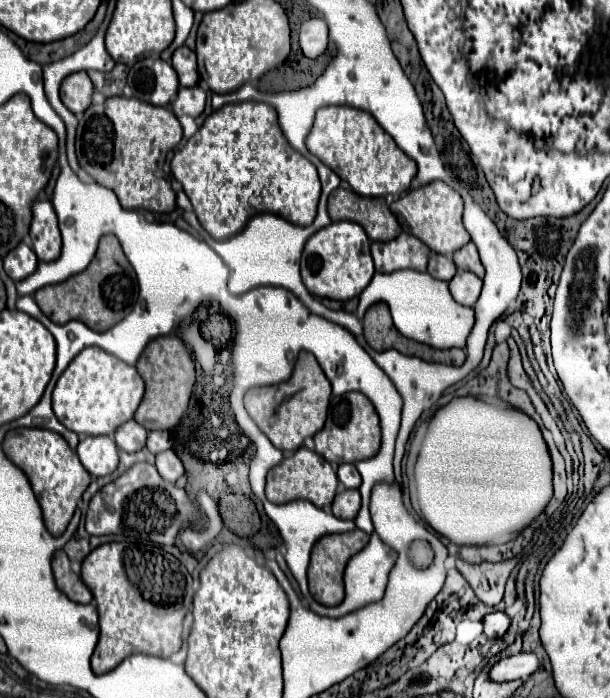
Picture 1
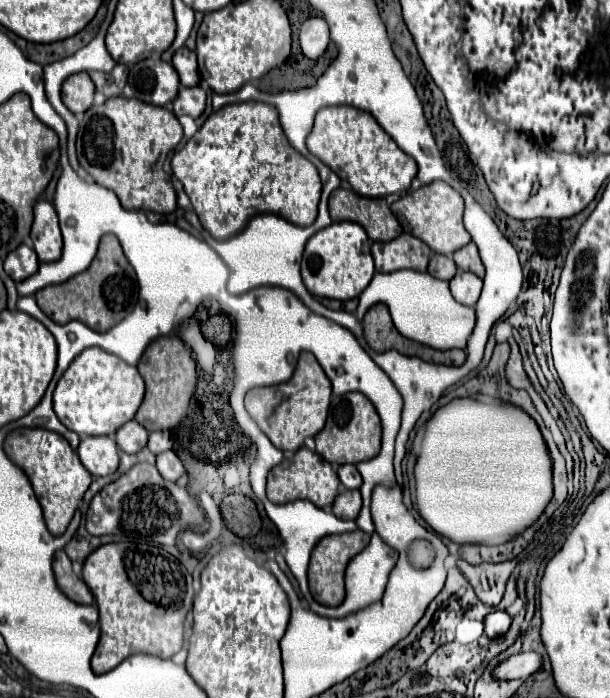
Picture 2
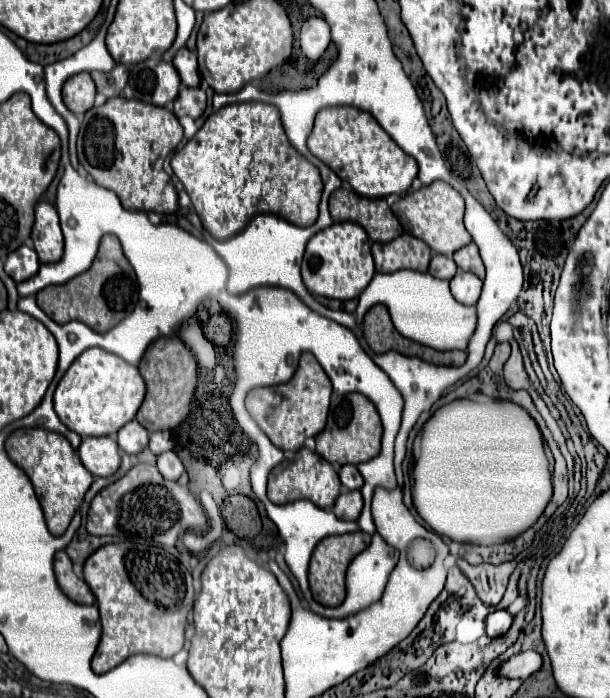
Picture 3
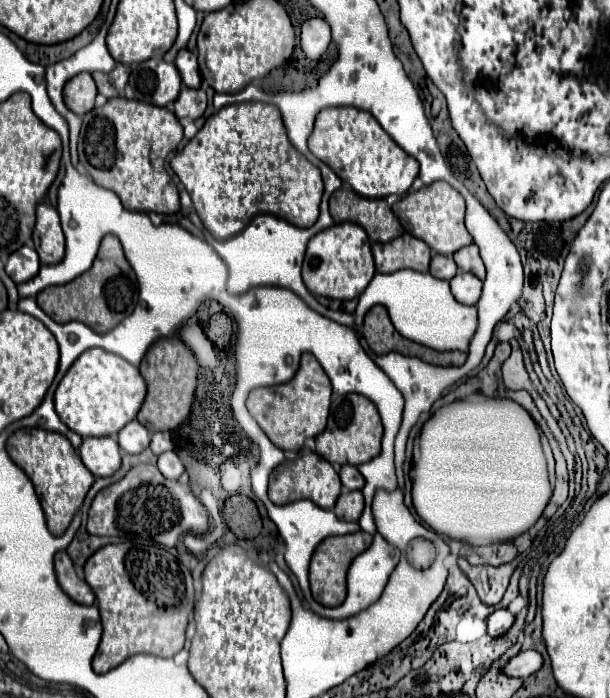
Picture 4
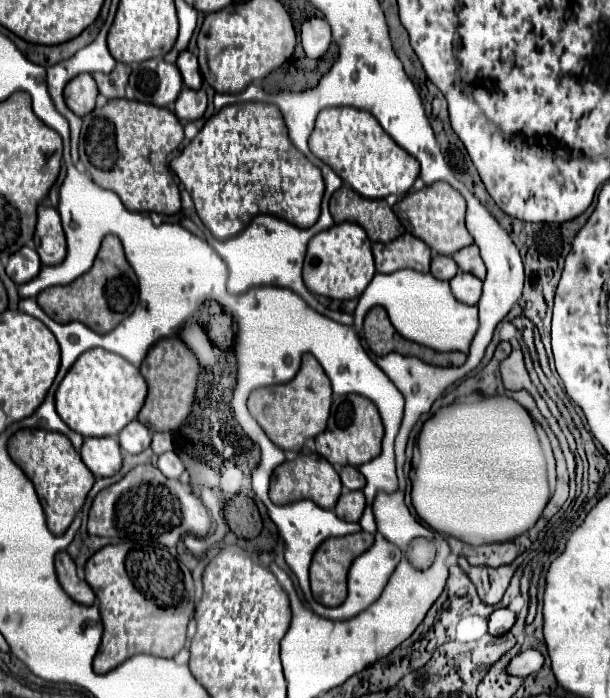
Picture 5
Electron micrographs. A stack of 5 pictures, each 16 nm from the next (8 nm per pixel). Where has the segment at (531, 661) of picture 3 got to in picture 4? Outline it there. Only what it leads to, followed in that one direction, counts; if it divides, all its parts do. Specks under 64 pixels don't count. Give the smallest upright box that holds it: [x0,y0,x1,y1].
[502,650,542,680]

